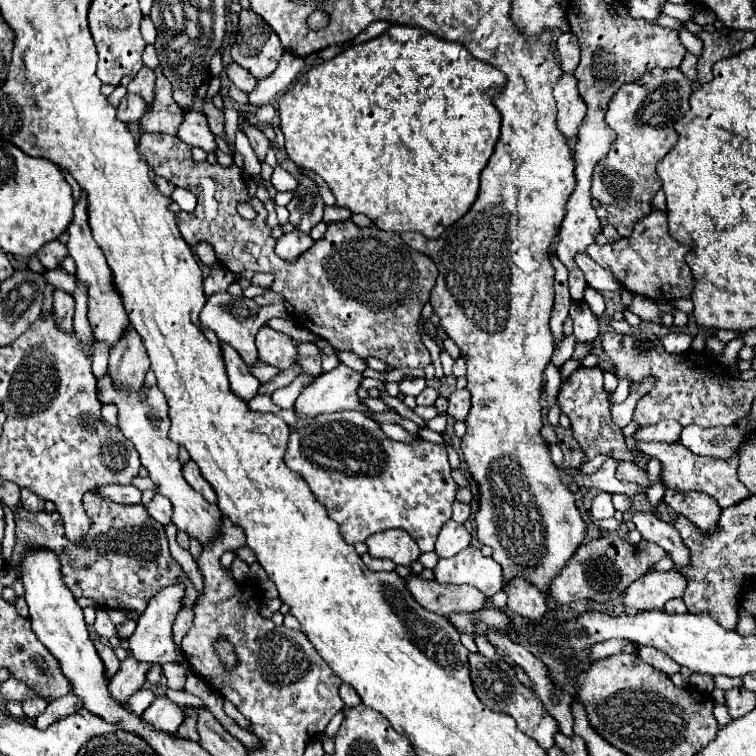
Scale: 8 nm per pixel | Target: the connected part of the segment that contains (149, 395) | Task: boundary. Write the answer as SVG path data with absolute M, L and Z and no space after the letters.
M103 374L97 378L97 396L101 404L115 404L117 406L117 418L119 428L127 436L127 440L133 442L133 446L139 452L141 466L147 468L149 478L155 482L157 492L171 500L173 516L171 522L187 532L189 536L197 538L201 544L207 544L217 534L217 520L221 520L221 512L215 504L209 504L203 500L201 494L197 494L189 484L185 482L181 474L181 462L177 460L179 446L169 440L169 416L167 416L167 402L163 392L157 386L141 386L141 392L129 392L129 388L117 388L109 374Z

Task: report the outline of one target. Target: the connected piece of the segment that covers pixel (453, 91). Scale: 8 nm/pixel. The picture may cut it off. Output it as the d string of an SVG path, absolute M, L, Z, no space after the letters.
M393 24L387 32L381 36L365 42L351 46L349 50L341 52L333 60L321 62L313 66L303 80L297 80L295 86L291 86L285 94L279 96L279 118L281 118L281 132L285 136L285 150L289 160L293 160L297 166L307 168L321 176L333 196L337 198L337 206L349 208L351 212L365 214L373 224L381 230L391 230L391 232L421 232L427 238L439 238L447 226L451 226L455 220L467 214L469 206L475 202L477 192L479 192L479 176L483 168L487 166L493 148L499 140L499 128L501 128L501 114L493 106L493 96L495 92L505 84L505 76L493 68L491 64L485 64L469 54L465 46L459 42L447 42L431 32L425 32L423 28L413 28L413 26L401 26Z

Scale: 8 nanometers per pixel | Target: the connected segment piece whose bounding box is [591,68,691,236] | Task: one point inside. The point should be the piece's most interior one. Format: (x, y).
(643, 113)

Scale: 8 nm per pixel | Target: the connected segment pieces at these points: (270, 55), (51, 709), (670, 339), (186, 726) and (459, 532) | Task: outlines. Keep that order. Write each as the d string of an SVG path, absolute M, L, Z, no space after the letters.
M241 10L239 30L231 46L231 58L257 80L267 78L283 56L283 46L271 26L253 10Z
M67 694L67 696L63 696L63 698L57 698L57 700L53 700L53 702L47 706L45 714L41 714L41 716L35 720L35 728L45 730L45 728L49 728L55 720L61 720L63 716L65 716L65 718L67 718L67 716L73 716L73 714L77 714L81 708L83 708L81 700L77 700L77 696L73 696L73 694Z
M679 332L679 334L667 334L663 340L663 346L671 352L671 354L685 354L691 348L693 336L689 332Z
M185 712L185 720L179 726L179 732L175 732L175 736L199 742L199 734L197 734L197 712Z
M449 520L449 522L445 522L445 526L441 528L441 532L437 536L435 552L439 558L449 558L449 556L455 556L457 552L461 552L463 548L467 548L469 542L471 542L471 534L467 532L467 528Z

